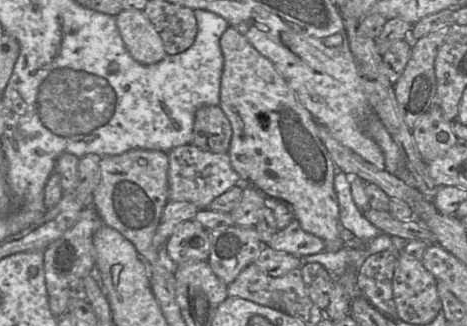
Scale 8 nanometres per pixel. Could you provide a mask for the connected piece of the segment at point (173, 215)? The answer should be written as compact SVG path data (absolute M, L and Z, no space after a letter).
M168 201L162 212L153 237L152 247L155 252L164 250L164 246L176 227L188 220L194 220L199 208L185 201Z

